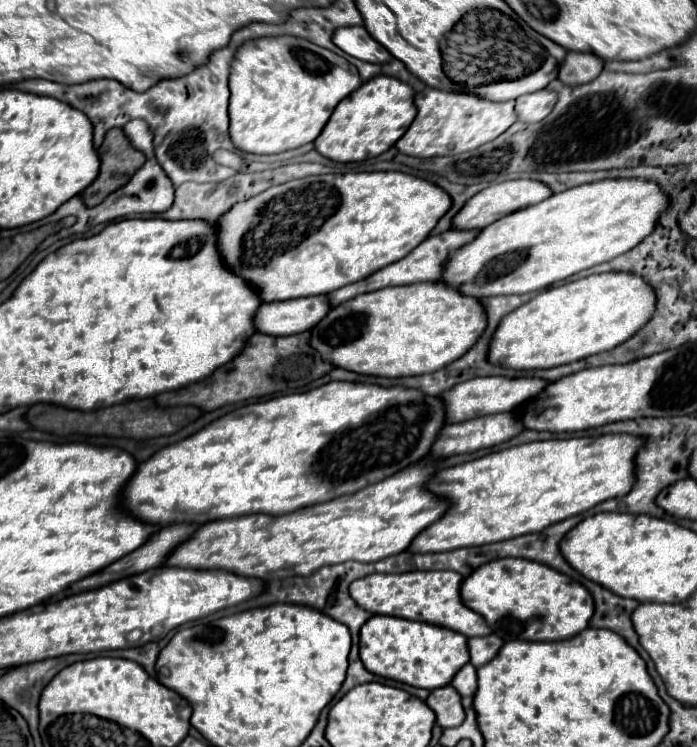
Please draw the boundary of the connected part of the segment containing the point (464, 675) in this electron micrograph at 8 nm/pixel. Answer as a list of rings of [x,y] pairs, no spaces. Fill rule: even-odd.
[[[472,663],[464,665],[456,677],[452,679],[452,687],[456,687],[456,691],[462,695],[462,697],[472,697],[476,693],[476,687],[478,687],[478,675],[476,675],[476,667]]]

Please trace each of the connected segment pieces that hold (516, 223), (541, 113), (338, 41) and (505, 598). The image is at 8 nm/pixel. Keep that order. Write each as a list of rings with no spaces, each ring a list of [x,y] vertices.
[[[618,177],[578,185],[484,227],[478,239],[450,257],[442,281],[478,299],[540,291],[634,249],[668,209],[670,195],[650,179]]]
[[[542,89],[538,93],[530,93],[530,95],[522,95],[516,99],[518,121],[538,123],[546,115],[550,115],[554,105],[556,105],[556,93],[548,91],[548,89]]]
[[[340,27],[334,33],[332,41],[346,55],[356,57],[360,61],[380,63],[380,65],[392,61],[392,55],[376,39],[372,39],[364,27]]]
[[[494,559],[474,571],[474,575],[466,577],[460,589],[462,601],[472,611],[480,613],[486,623],[492,627],[492,633],[504,641],[524,639],[524,641],[562,641],[578,635],[588,627],[590,615],[594,615],[594,599],[590,599],[590,591],[584,585],[576,583],[568,575],[554,571],[542,563],[534,563],[528,559]]]

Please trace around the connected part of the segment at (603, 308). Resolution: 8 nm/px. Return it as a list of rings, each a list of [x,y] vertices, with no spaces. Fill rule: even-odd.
[[[626,271],[588,275],[584,279],[546,289],[502,319],[490,343],[488,359],[494,365],[510,369],[548,369],[570,361],[586,359],[602,351],[610,351],[624,343],[626,339],[630,339],[630,335],[638,333],[638,329],[642,329],[650,321],[650,315],[654,315],[654,303],[658,303],[654,287],[650,287],[650,283],[646,283],[646,279],[642,279],[640,275]]]

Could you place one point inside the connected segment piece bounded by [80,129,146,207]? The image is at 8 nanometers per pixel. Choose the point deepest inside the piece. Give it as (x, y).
(120, 160)

